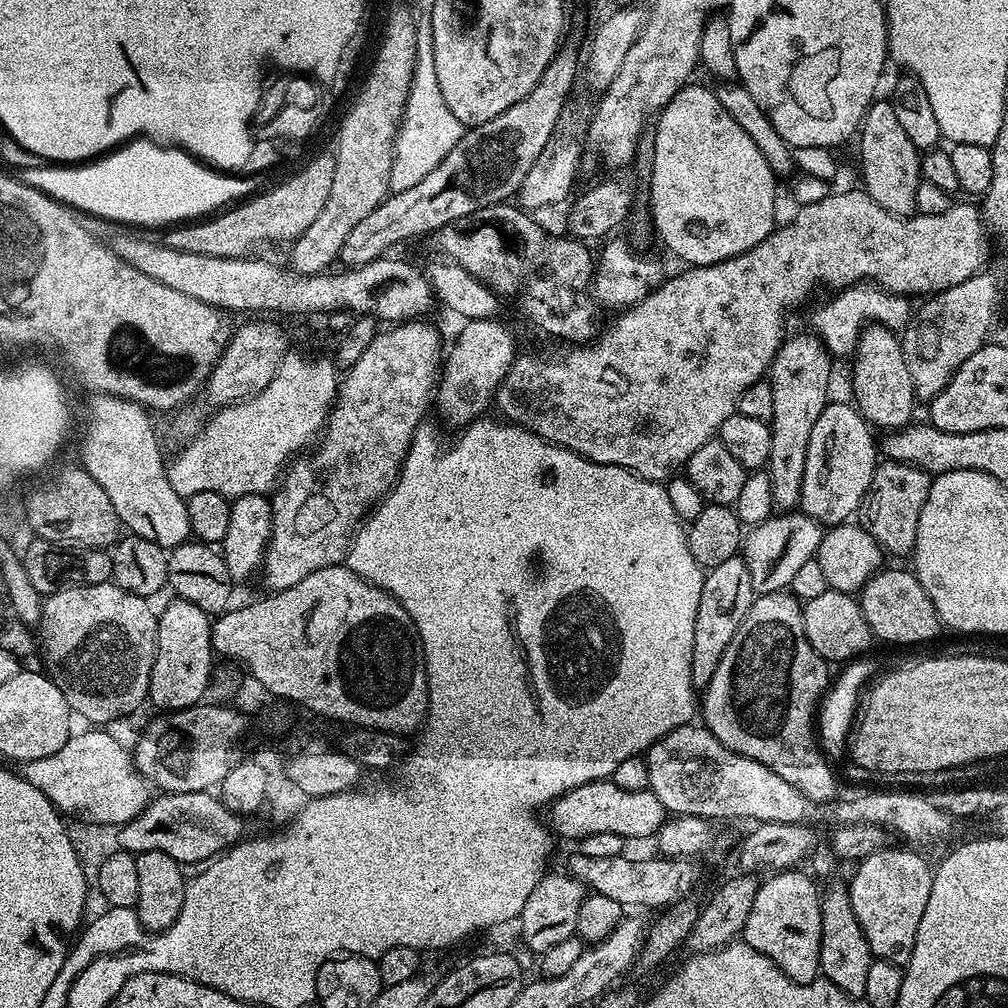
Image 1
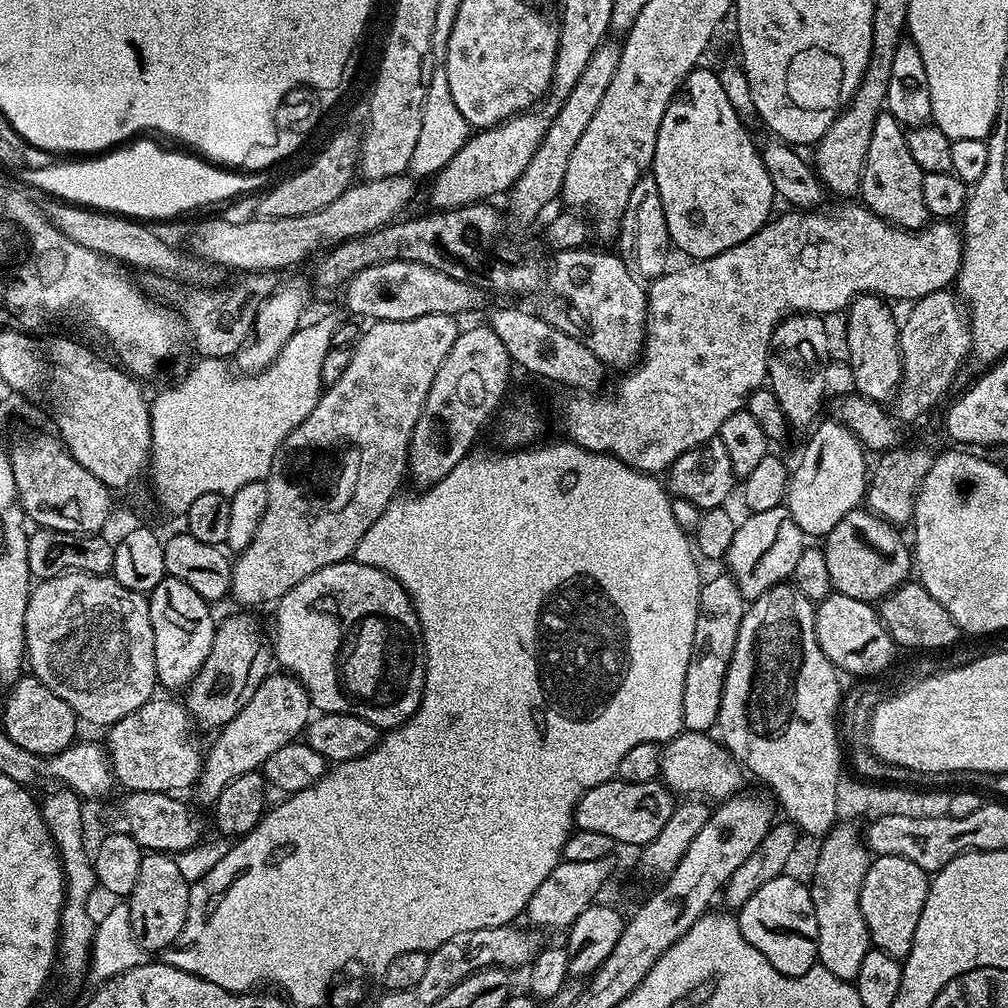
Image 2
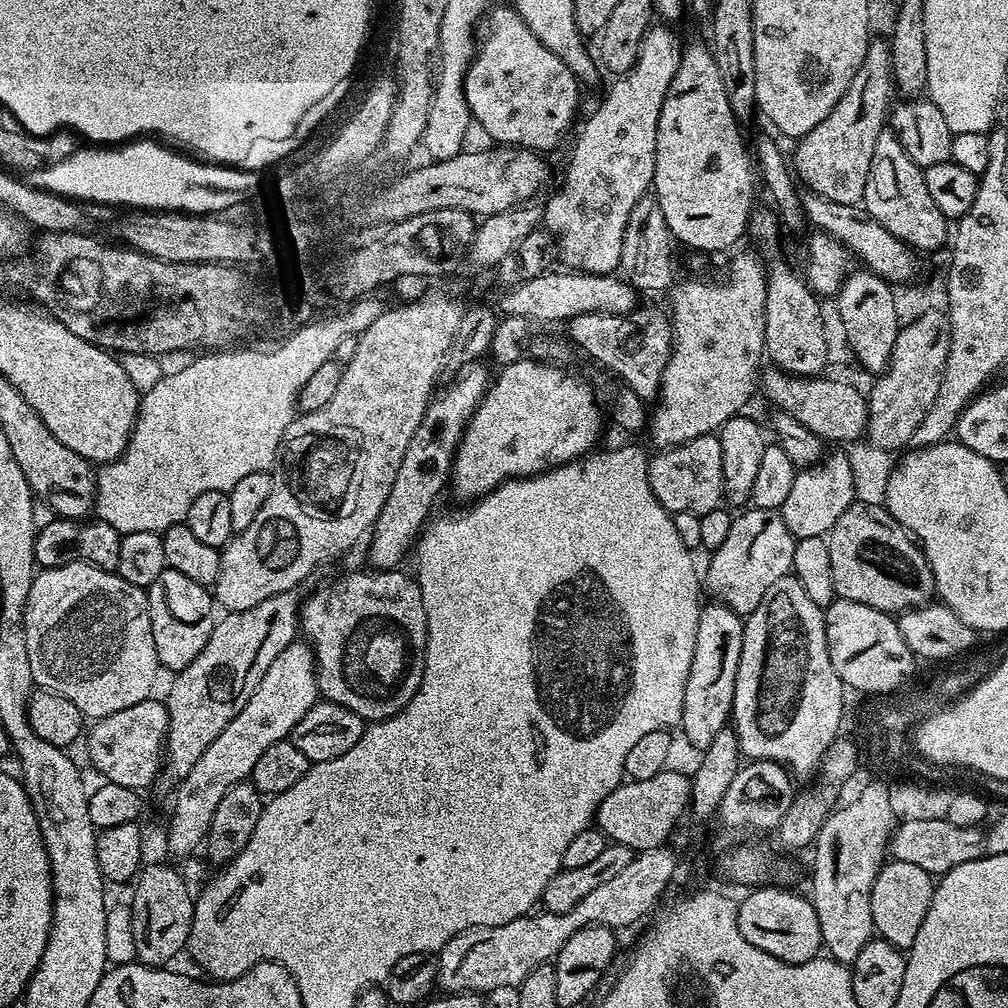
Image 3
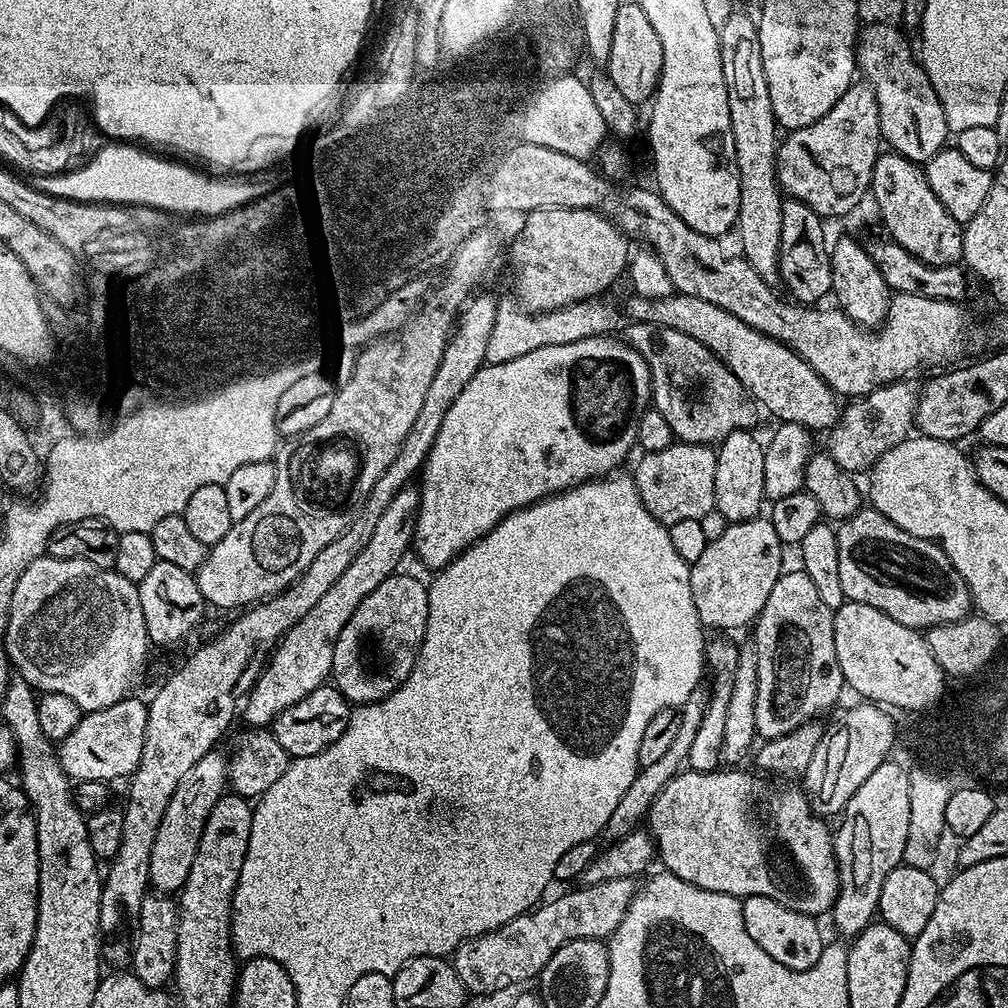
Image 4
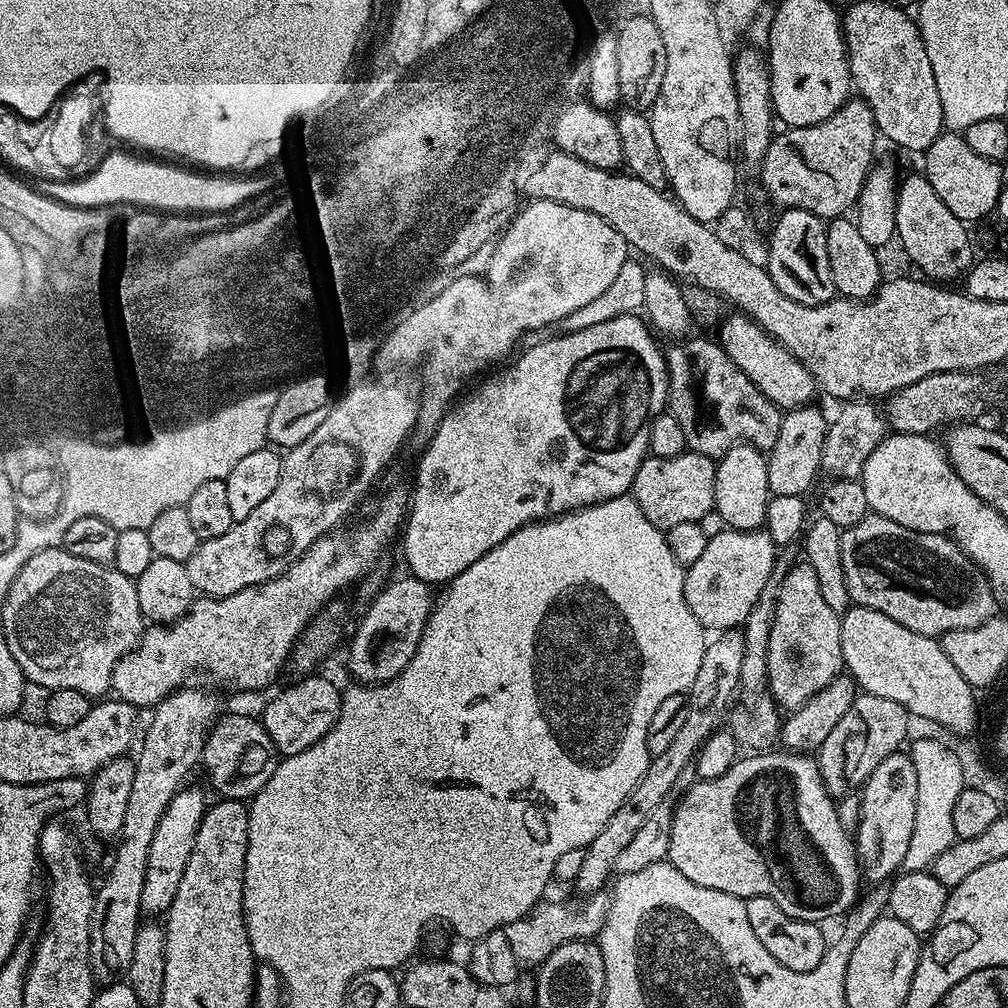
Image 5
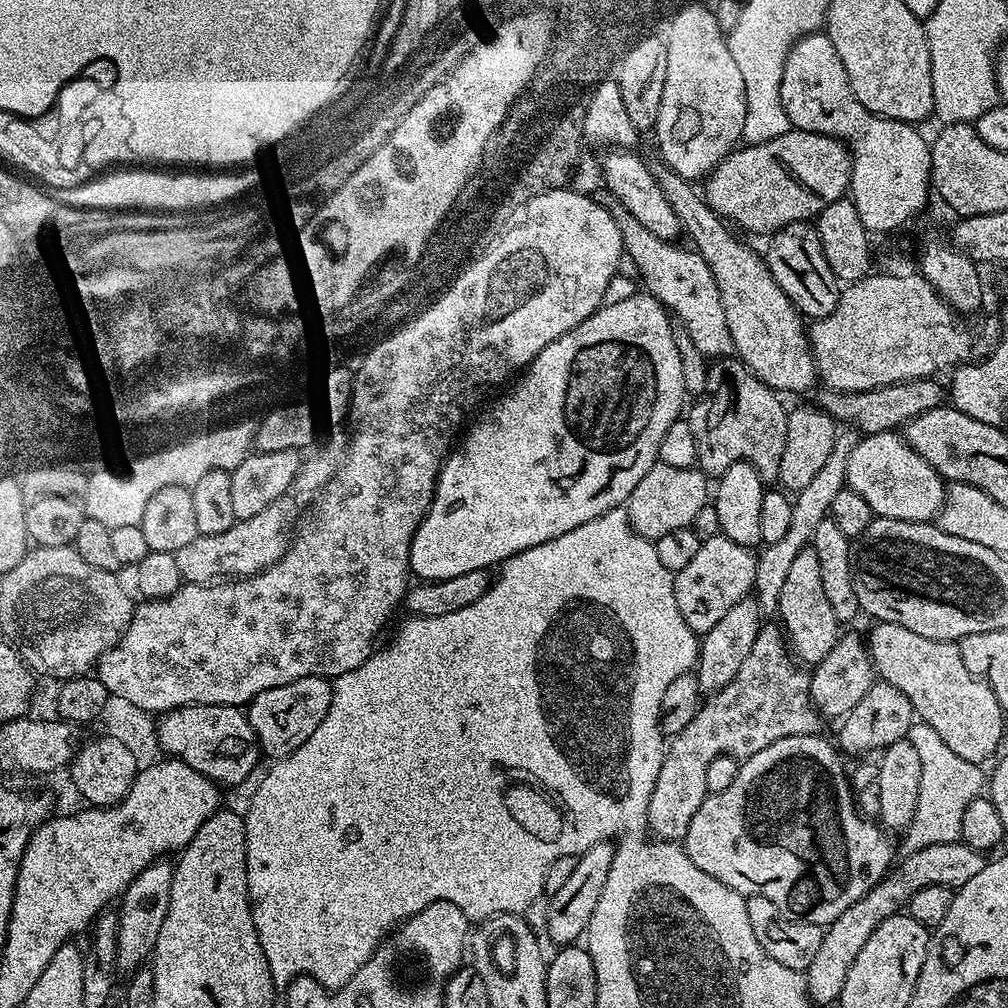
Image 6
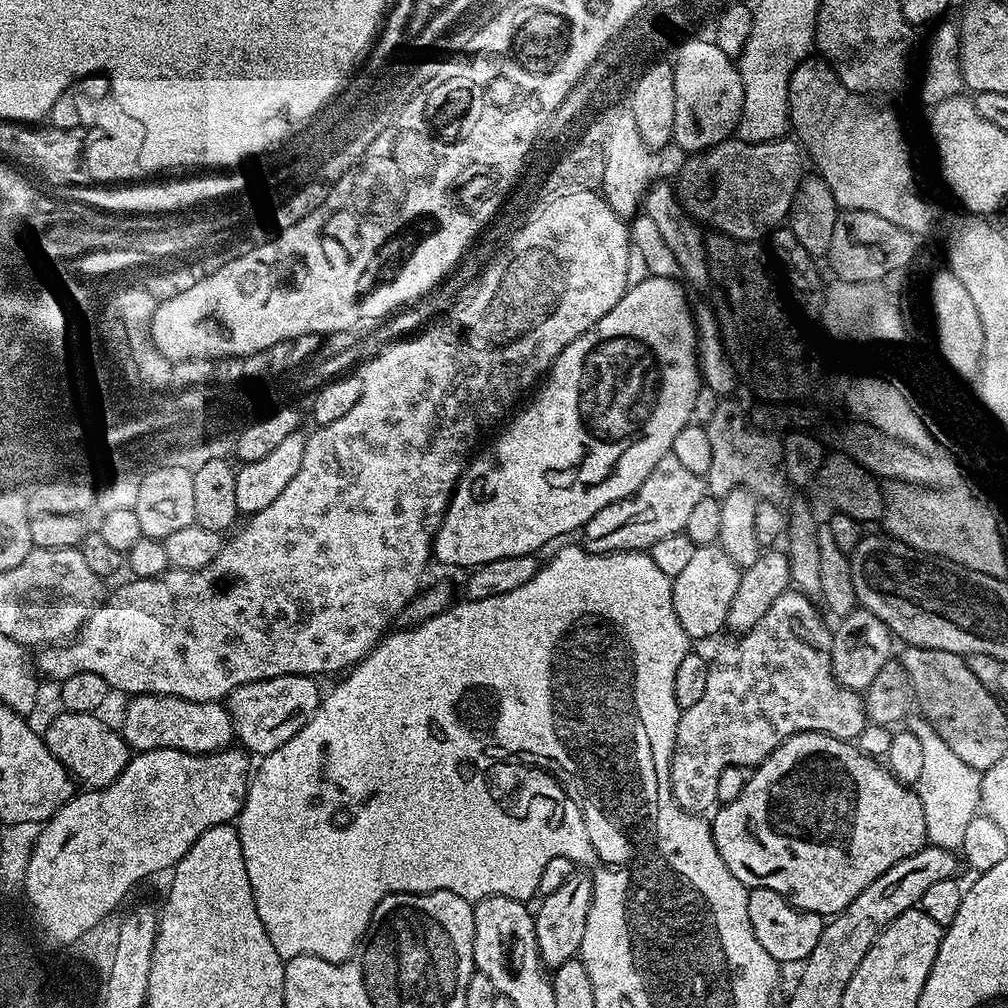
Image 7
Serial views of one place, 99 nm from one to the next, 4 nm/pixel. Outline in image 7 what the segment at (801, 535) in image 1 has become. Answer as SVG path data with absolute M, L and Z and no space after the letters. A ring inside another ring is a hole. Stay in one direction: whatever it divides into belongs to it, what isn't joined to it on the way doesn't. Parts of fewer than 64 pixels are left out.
M716 544L694 550L682 574L672 580L674 614L682 630L686 630L689 641L708 640L719 628L723 629L727 625L730 601L738 591L741 571Z

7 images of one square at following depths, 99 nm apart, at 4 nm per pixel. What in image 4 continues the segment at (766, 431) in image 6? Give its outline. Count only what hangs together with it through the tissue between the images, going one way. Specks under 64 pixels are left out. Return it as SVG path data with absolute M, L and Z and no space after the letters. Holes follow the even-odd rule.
M638 323L631 325L632 347L637 348L648 363L652 375L652 404L670 422L672 435L682 444L719 445L730 434L755 429L762 417L762 409L738 382L738 378L702 342L682 334L678 330L645 326ZM684 380L688 384L701 384L700 401L695 404L688 400L684 389Z

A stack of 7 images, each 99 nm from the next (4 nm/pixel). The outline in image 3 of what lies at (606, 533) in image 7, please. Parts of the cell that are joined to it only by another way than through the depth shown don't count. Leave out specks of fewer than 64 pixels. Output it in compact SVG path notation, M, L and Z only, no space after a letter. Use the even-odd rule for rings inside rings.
M719 435L699 436L685 444L676 444L655 453L648 461L648 478L654 498L673 514L693 512L704 516L710 510L721 507L724 496L722 478L722 446Z

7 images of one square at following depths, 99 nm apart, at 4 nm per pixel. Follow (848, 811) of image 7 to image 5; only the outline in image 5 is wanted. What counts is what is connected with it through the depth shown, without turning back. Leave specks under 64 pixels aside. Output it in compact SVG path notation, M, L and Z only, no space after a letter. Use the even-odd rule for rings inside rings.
M764 750L759 754L748 754L748 757L737 759L734 766L730 766L730 770L726 770L726 774L722 774L722 778L714 778L713 780L702 780L693 783L693 788L689 790L684 796L684 801L679 805L675 805L672 813L672 829L670 830L670 850L668 851L667 863L673 864L682 874L686 874L686 878L690 878L690 882L698 882L698 886L706 886L710 890L722 890L726 894L734 894L741 898L747 898L750 896L769 896L774 902L778 902L778 906L782 906L782 910L786 910L786 914L790 914L790 918L795 920L811 920L813 922L825 922L831 916L837 916L837 918L843 917L849 908L857 901L858 893L861 891L860 884L862 885L862 869L860 867L860 861L856 854L856 846L853 837L844 828L840 828L840 816L836 813L833 797L828 795L828 788L824 785L824 779L820 776L819 763L811 755L801 754L798 752L790 752L787 750Z

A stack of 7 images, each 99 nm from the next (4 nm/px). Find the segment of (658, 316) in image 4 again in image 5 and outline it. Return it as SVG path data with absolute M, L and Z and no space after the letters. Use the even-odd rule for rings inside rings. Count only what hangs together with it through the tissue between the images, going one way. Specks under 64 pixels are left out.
M732 315L736 316L723 317L724 325L718 335L718 343L726 350L730 362L734 362L734 366L738 366L738 370L742 370L742 374L746 374L746 378L750 378L750 382L754 382L754 386L758 386L758 390L762 390L762 394L766 394L766 398L770 398L777 408L787 410L811 405L812 395L817 395L818 385L808 367L764 329L753 324L749 316Z

